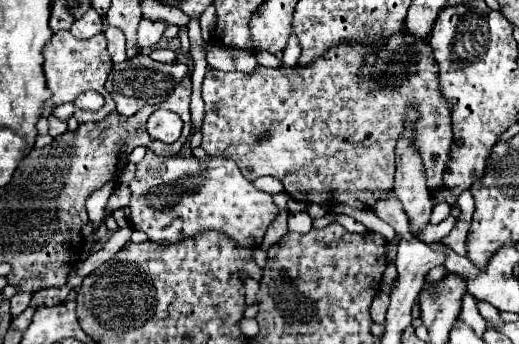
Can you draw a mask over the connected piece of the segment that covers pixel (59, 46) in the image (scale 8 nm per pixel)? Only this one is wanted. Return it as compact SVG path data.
M58 31L52 35L52 39L46 43L44 47L44 73L46 73L46 83L48 83L48 89L52 91L52 97L46 101L46 107L44 107L44 117L48 117L52 113L52 105L62 105L62 103L68 103L68 101L74 101L80 93L84 91L98 91L106 103L102 109L98 111L76 111L76 119L78 123L88 123L88 121L102 121L108 113L112 113L116 109L110 93L104 89L104 83L106 83L106 77L112 69L112 59L108 55L108 49L106 49L106 39L104 35L96 35L96 37L90 37L90 39L76 39L70 31Z

